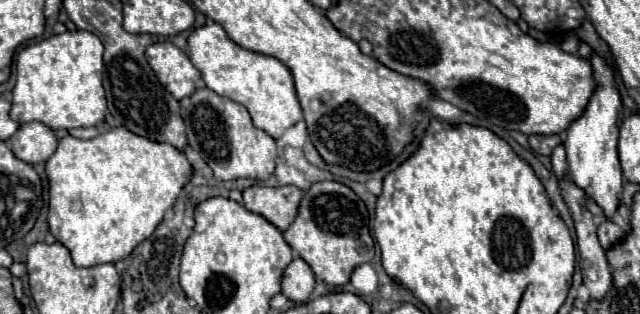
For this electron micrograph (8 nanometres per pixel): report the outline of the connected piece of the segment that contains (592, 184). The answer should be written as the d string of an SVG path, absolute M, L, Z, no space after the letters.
M592 54L590 58L592 70L594 70L594 80L596 80L596 90L584 108L582 116L576 118L568 130L566 130L566 158L568 158L568 170L576 186L580 186L592 200L596 200L606 218L612 218L612 214L618 208L620 192L622 192L622 168L618 160L618 130L624 120L624 106L620 92L616 88L614 80L614 68L610 68L608 60L600 54Z

